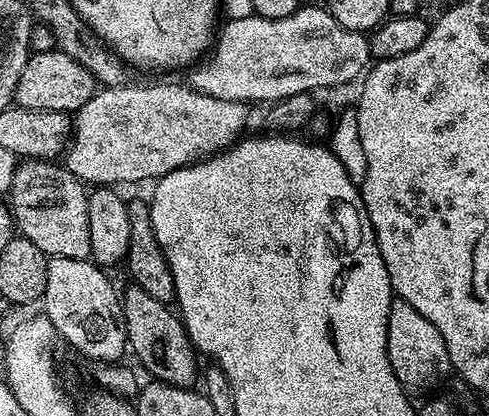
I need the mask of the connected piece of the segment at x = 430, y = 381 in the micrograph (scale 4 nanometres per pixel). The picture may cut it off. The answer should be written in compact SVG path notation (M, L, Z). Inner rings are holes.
M399 298L393 299L388 315L387 354L399 384L414 398L434 389L452 370L442 334L432 322L425 320L409 303Z

